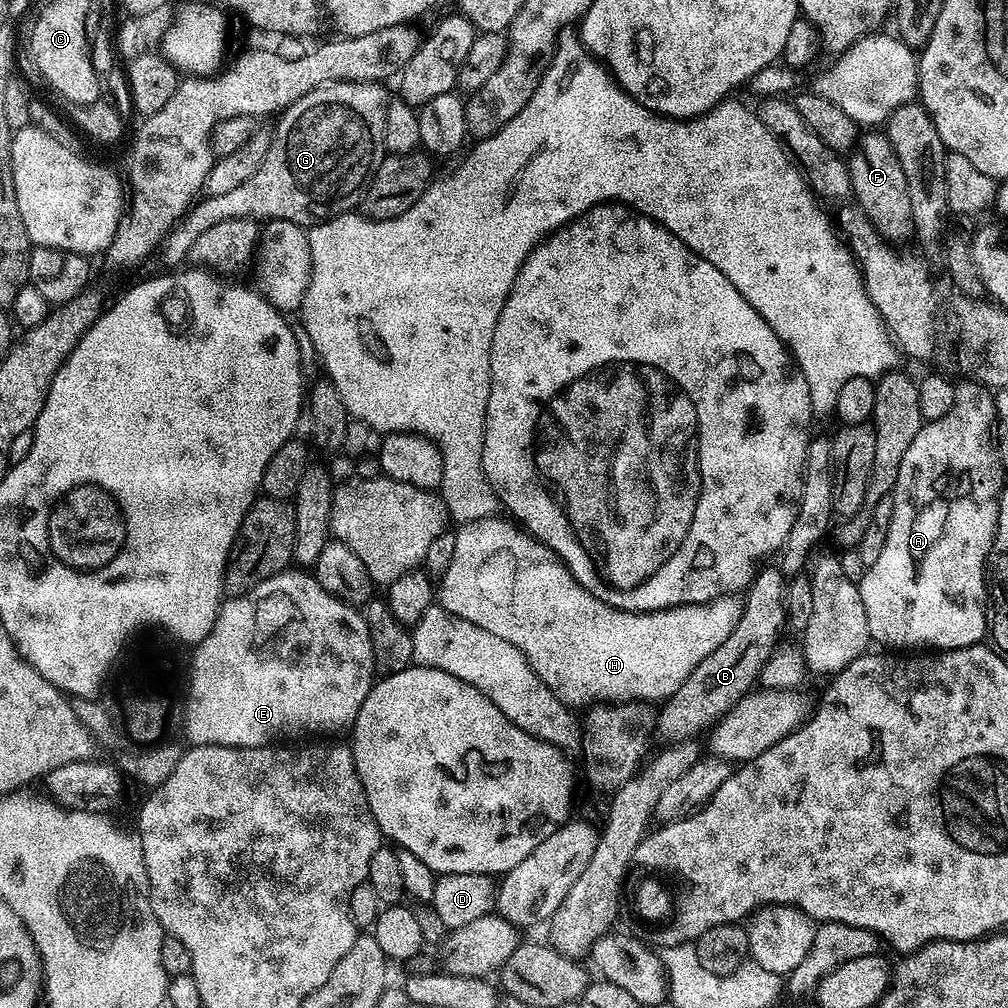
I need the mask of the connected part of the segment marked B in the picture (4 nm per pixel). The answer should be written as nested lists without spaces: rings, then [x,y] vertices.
[[[764,566],[757,571],[747,589],[744,601],[744,613],[734,628],[734,634],[710,654],[698,662],[686,682],[676,693],[663,701],[660,717],[656,720],[656,732],[669,745],[683,743],[684,740],[696,740],[699,732],[707,733],[719,722],[740,699],[753,691],[760,679],[762,666],[773,652],[777,651],[780,640],[780,626],[786,622],[784,594],[786,577],[779,567]]]

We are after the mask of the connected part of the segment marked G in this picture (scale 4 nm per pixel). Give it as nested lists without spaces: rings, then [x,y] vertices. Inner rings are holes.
[[[332,80],[328,84],[310,90],[298,102],[284,109],[280,120],[272,132],[270,150],[266,150],[266,158],[262,158],[262,166],[250,174],[242,186],[231,189],[229,193],[205,195],[189,209],[175,228],[169,233],[162,245],[160,255],[168,264],[178,266],[191,253],[193,242],[201,237],[211,226],[218,222],[234,218],[255,220],[286,220],[300,227],[307,227],[326,218],[339,217],[351,211],[361,203],[364,190],[368,186],[376,167],[384,161],[384,131],[386,130],[386,110],[389,93],[384,93],[385,85],[380,82],[363,80]]]

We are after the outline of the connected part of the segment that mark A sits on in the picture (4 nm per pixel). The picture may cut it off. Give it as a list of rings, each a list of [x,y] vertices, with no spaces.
[[[971,378],[959,381],[954,390],[954,406],[950,406],[950,414],[937,420],[929,420],[920,425],[918,434],[914,434],[914,442],[902,454],[902,466],[898,466],[898,482],[892,491],[892,517],[890,530],[886,534],[886,546],[882,546],[882,554],[878,554],[878,562],[867,565],[865,576],[859,586],[862,594],[862,606],[866,606],[866,622],[868,635],[880,644],[889,644],[892,650],[947,650],[965,648],[971,644],[979,644],[985,639],[990,628],[990,608],[986,603],[986,565],[988,554],[992,551],[992,543],[996,537],[998,514],[1000,513],[1000,494],[1005,491],[1005,469],[1000,467],[1000,454],[996,442],[996,397],[984,385]]]

